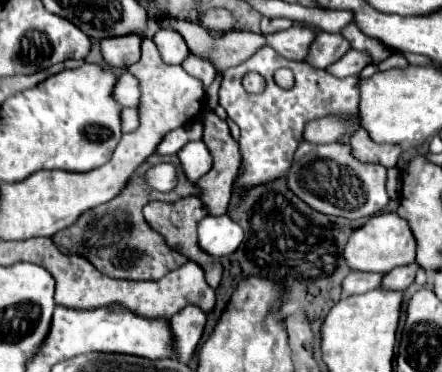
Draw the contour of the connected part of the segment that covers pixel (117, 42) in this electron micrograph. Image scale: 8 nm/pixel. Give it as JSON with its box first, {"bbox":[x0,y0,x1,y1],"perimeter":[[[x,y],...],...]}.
{"bbox":[101,33,141,67],"perimeter":[[[137,33],[123,35],[123,37],[111,37],[101,41],[101,51],[105,61],[111,67],[129,67],[139,61],[141,57],[141,37]]]}

